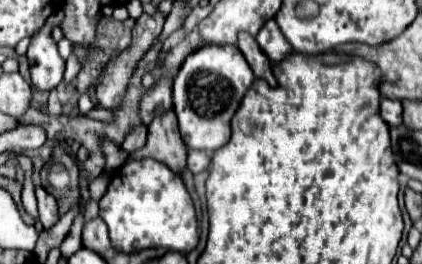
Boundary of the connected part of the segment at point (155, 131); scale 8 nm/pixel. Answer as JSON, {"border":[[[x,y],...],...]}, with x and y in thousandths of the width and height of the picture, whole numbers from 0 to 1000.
{"border":[[[389,420],[351,473],[351,542],[313,580],[308,602],[332,606],[336,595],[365,595],[393,617],[412,655],[441,633],[441,557],[422,496],[422,451],[412,420]]]}

